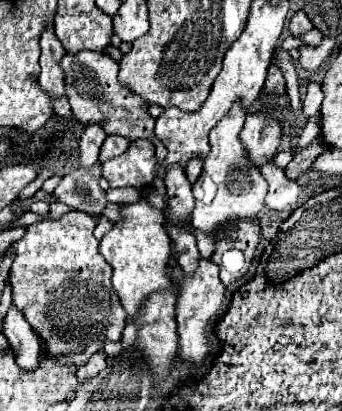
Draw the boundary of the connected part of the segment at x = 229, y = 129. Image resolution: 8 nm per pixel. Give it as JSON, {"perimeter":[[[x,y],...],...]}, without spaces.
{"perimeter":[[[237,103],[215,129],[209,133],[211,153],[203,163],[203,173],[193,185],[195,195],[195,209],[191,217],[191,225],[205,233],[215,233],[223,229],[229,221],[255,217],[263,209],[263,199],[267,195],[267,181],[263,179],[261,171],[247,161],[247,153],[239,141],[239,131],[245,123],[245,109]]]}

